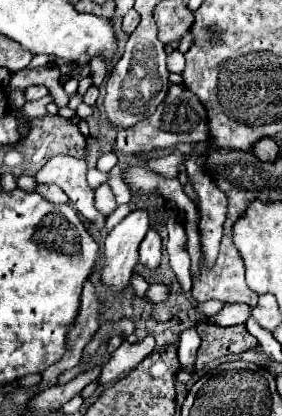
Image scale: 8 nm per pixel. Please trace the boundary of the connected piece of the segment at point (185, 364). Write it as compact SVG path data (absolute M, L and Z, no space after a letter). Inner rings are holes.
M188 328L182 332L180 342L178 342L178 360L184 372L194 372L194 360L196 360L196 350L198 350L198 334L194 328Z

